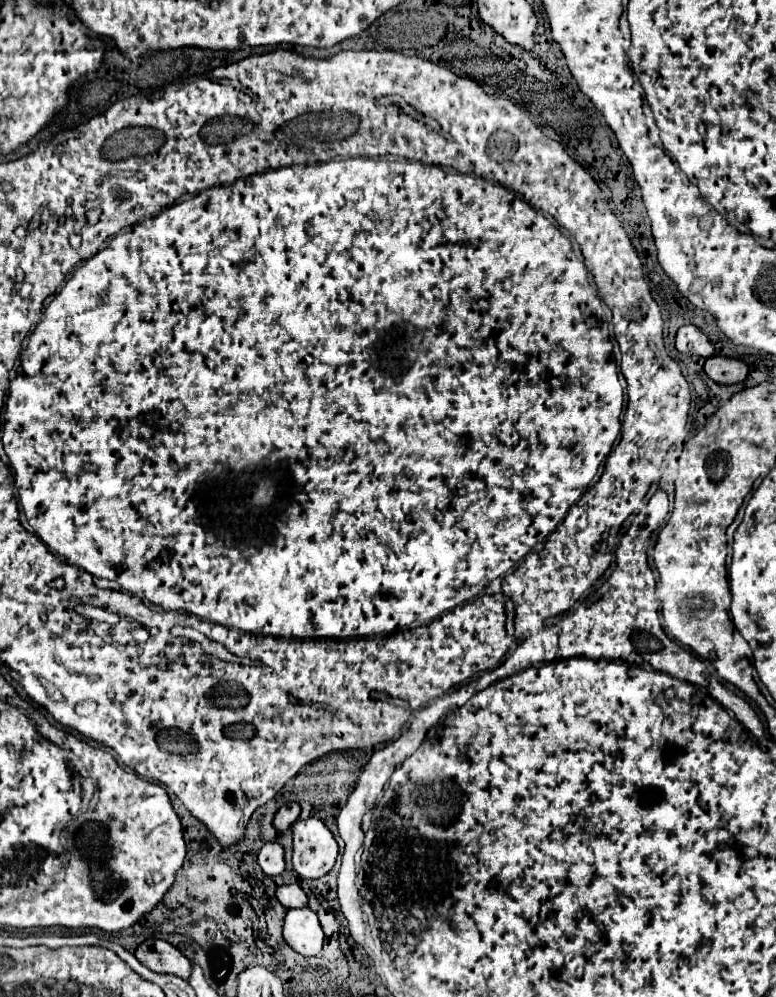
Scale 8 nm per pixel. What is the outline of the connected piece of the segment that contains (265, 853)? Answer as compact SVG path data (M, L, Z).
M267 842L259 852L259 866L265 874L275 876L283 874L285 860L283 860L283 846L279 842Z

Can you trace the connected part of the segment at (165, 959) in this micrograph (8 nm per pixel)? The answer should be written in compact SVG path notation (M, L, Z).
M145 940L137 950L135 956L141 964L145 964L149 970L155 970L159 974L175 974L183 980L191 978L191 962L185 958L175 946L171 946L165 940Z

